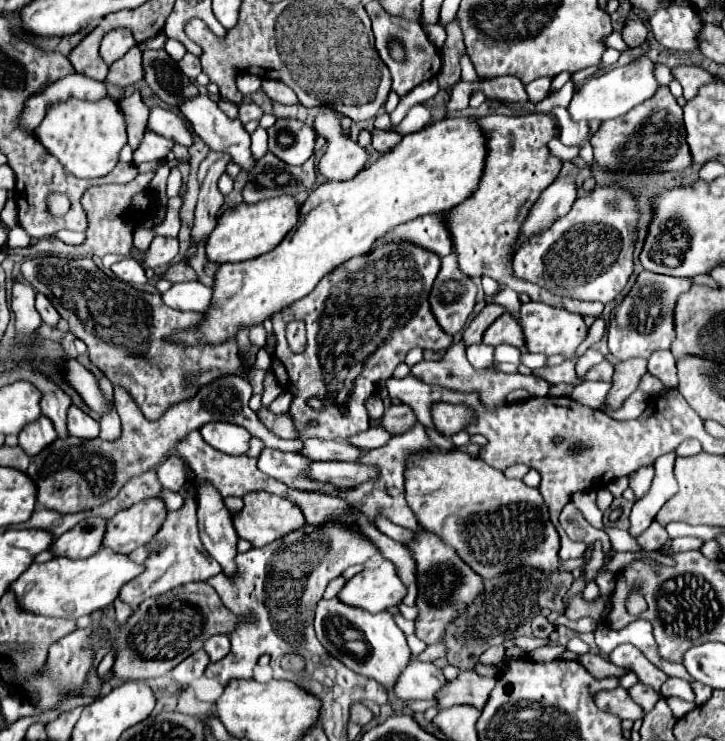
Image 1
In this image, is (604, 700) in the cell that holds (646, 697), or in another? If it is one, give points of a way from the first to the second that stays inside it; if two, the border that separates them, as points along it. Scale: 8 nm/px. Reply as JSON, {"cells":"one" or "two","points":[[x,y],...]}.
{"cells":"two","points":[[627,689],[628,694],[631,696],[631,699],[635,701],[636,704],[639,704],[640,708],[643,708],[643,711],[645,713]]}

